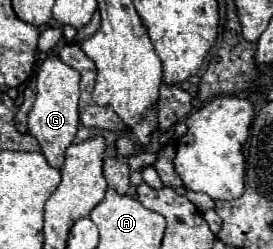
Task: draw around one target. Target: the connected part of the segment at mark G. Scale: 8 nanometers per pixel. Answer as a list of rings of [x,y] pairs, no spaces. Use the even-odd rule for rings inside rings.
[[[58,55],[48,57],[36,75],[36,101],[28,115],[28,133],[34,135],[42,147],[46,161],[60,169],[64,163],[64,151],[74,141],[79,125],[78,103],[80,98],[80,75],[66,65]]]

